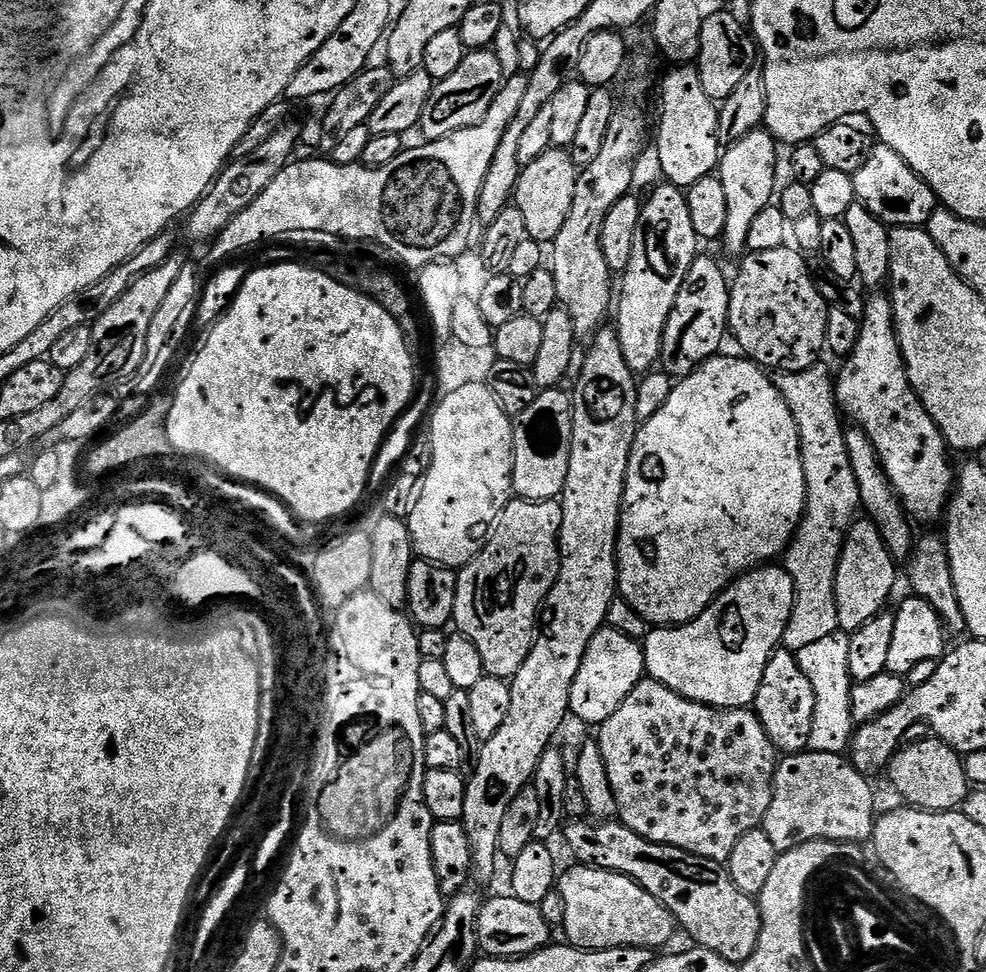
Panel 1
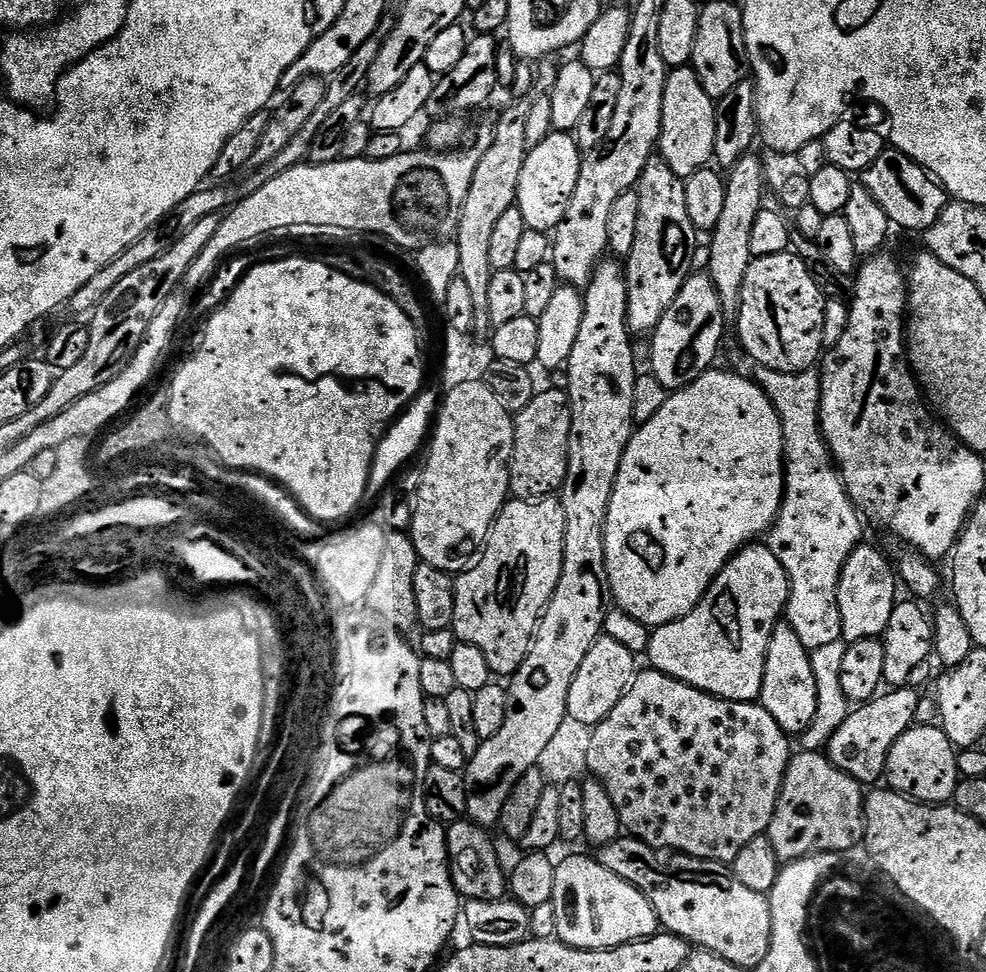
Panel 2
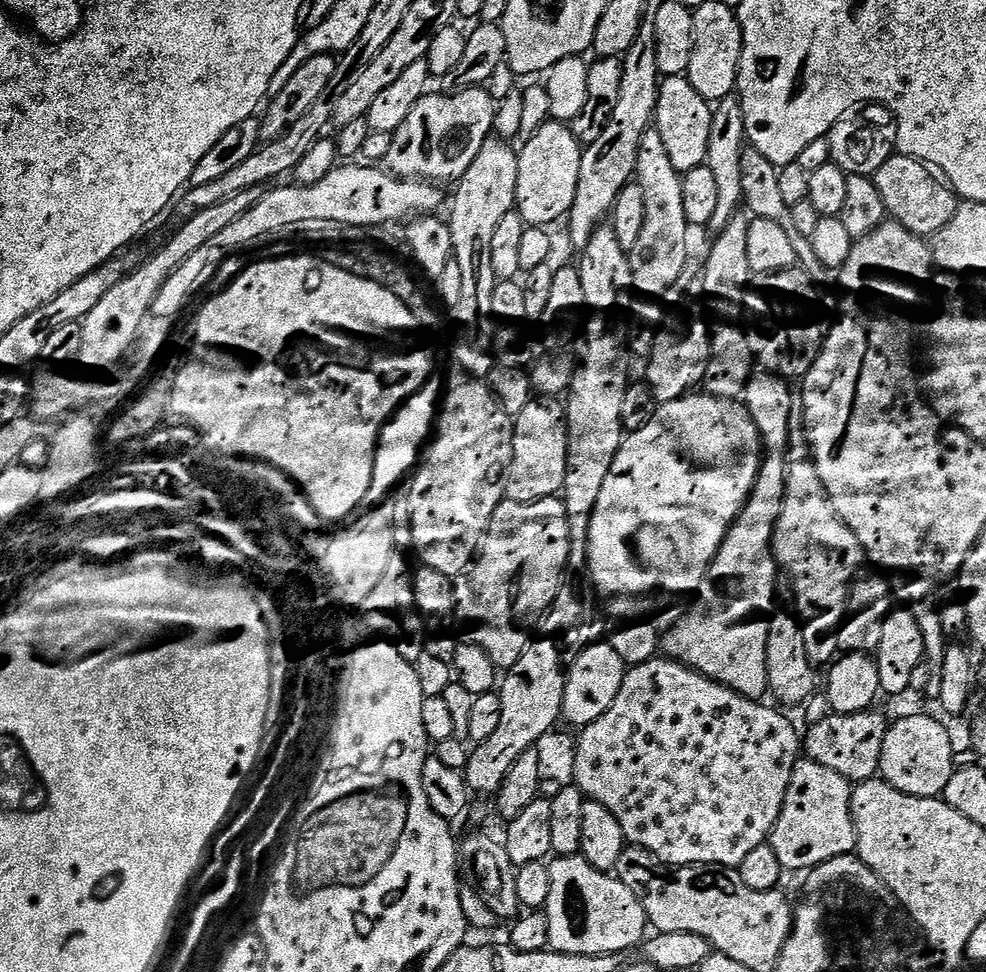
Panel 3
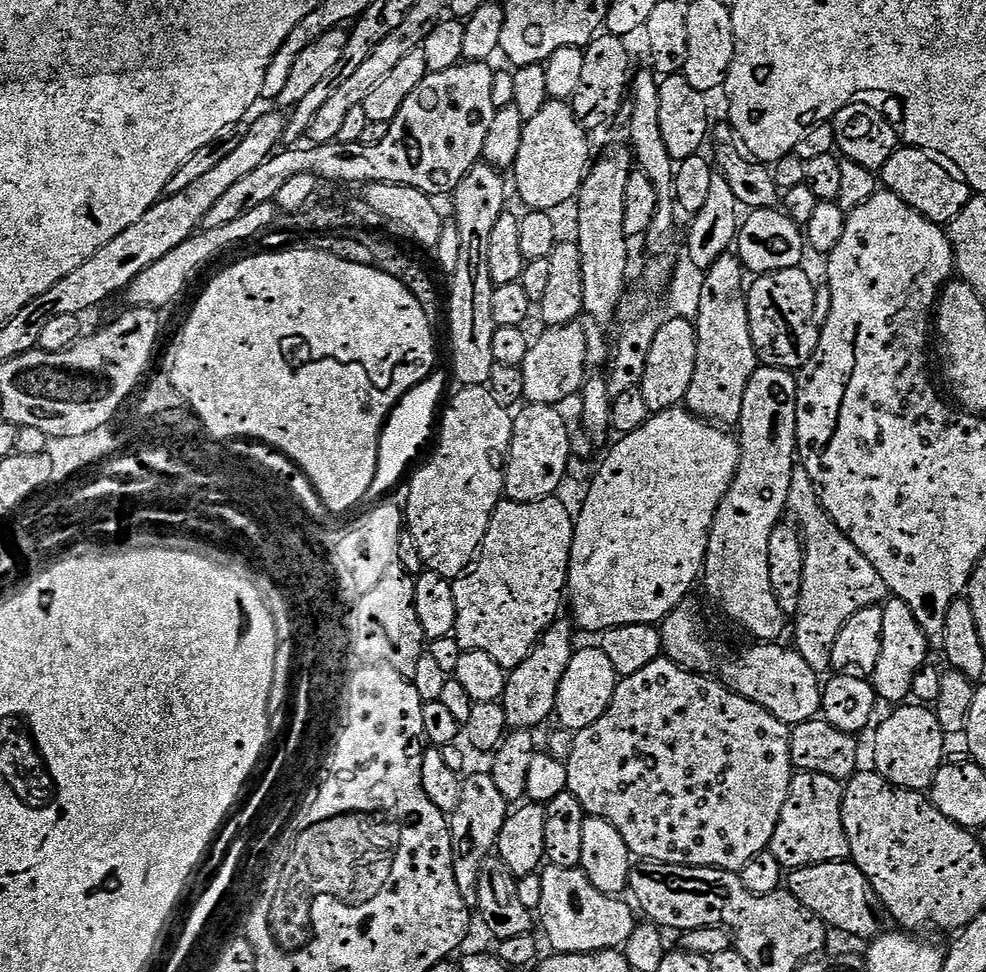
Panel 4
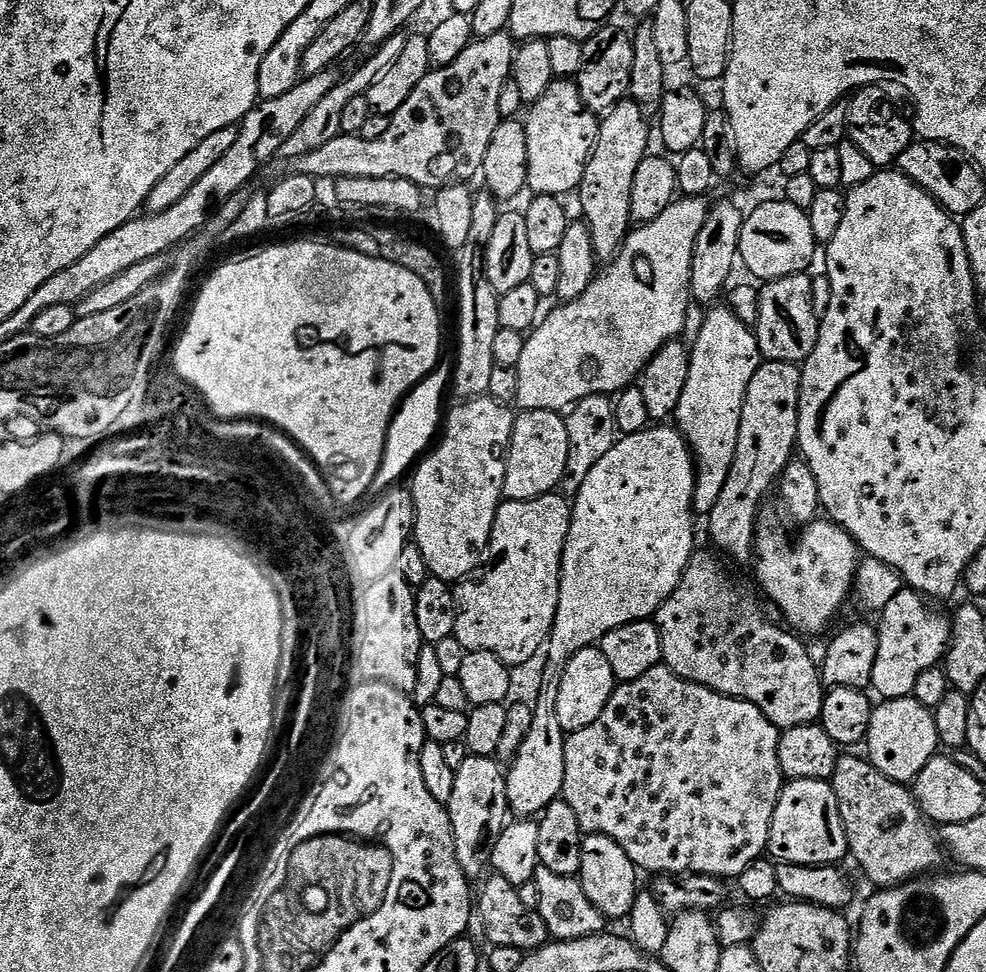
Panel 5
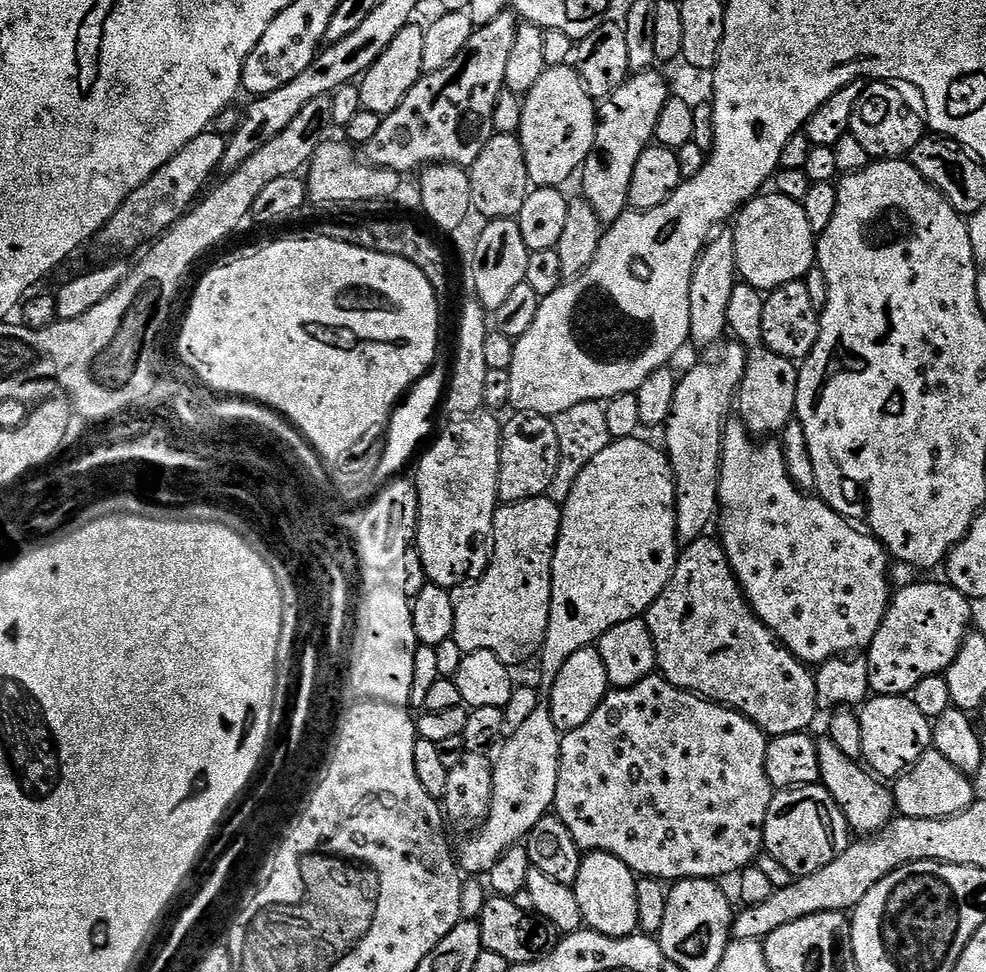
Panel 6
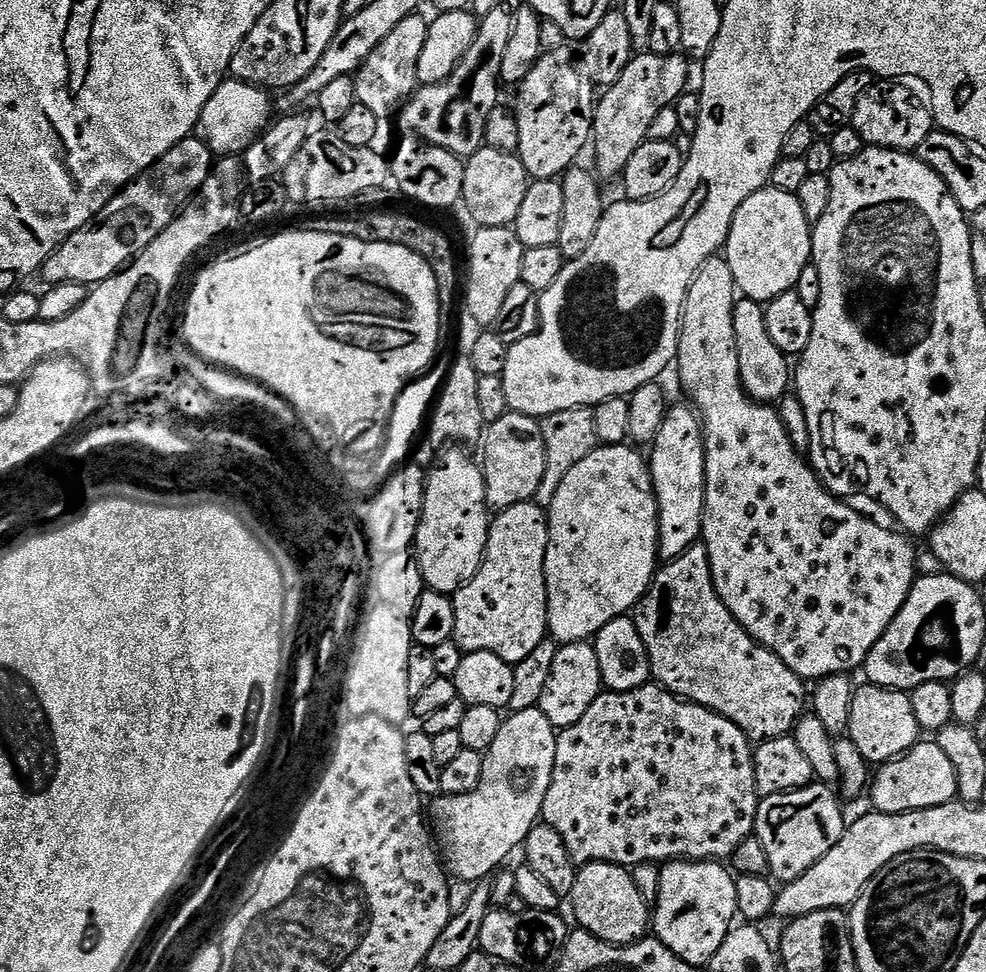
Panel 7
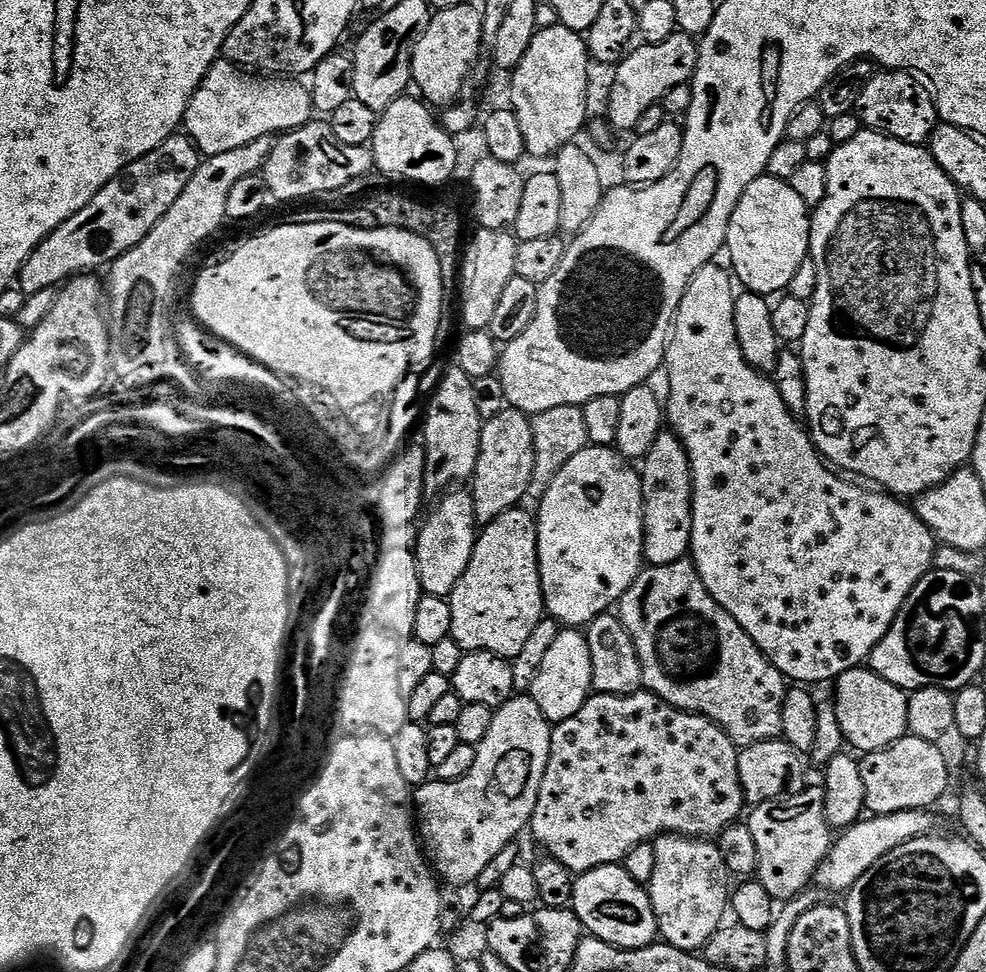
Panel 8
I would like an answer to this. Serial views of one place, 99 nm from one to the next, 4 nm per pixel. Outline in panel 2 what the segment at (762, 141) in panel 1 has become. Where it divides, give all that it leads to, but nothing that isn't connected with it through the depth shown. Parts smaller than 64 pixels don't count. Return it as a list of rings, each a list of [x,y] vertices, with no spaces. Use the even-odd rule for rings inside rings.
[[[756,154],[744,156],[730,169],[726,176],[725,202],[722,215],[719,216],[716,228],[710,232],[709,248],[711,251],[707,276],[714,282],[718,298],[725,313],[732,314],[739,309],[742,282],[746,270],[754,259],[750,250],[750,230],[754,230],[754,218],[758,218],[764,200],[764,164]]]

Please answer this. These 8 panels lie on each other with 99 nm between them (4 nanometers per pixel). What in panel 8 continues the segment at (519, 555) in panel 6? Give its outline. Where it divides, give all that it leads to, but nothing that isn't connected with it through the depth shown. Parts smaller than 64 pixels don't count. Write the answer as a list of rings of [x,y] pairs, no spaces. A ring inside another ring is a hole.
[[[524,506],[511,508],[510,510],[506,510],[506,514],[494,518],[494,522],[485,524],[479,529],[476,537],[476,545],[474,546],[474,554],[470,560],[470,566],[466,568],[466,574],[462,574],[458,586],[453,590],[450,597],[450,614],[454,614],[451,637],[458,642],[458,646],[464,648],[465,653],[489,652],[495,656],[505,658],[515,658],[518,654],[522,654],[522,648],[526,646],[526,642],[529,641],[536,627],[540,625],[541,620],[545,619],[546,616],[542,582],[540,581],[540,563],[538,562],[538,530],[536,529],[535,515],[533,515],[531,511],[528,513],[527,510],[524,509]]]

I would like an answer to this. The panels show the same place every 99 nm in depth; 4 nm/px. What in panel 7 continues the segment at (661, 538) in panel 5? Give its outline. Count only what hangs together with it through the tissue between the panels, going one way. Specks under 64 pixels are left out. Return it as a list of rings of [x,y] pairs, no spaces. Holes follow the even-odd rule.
[[[627,443],[610,444],[596,447],[590,455],[582,459],[562,479],[554,502],[546,511],[548,513],[548,545],[546,546],[546,590],[548,591],[548,636],[555,640],[557,645],[578,644],[591,641],[610,622],[619,616],[627,616],[640,603],[641,598],[648,593],[658,571],[660,560],[660,510],[656,501],[655,482],[652,480],[652,469],[649,461],[635,447],[628,448]],[[539,710],[517,720],[520,720],[517,724],[505,722],[502,730],[498,730],[498,738],[494,738],[494,746],[490,746],[490,750],[484,756],[482,778],[474,790],[457,796],[441,794],[431,801],[430,824],[434,829],[434,836],[438,841],[438,848],[447,871],[455,879],[457,876],[460,880],[472,880],[471,882],[487,881],[503,865],[500,863],[515,848],[517,851],[523,845],[530,830],[541,819],[546,790],[550,790],[550,778],[554,774],[558,732]]]

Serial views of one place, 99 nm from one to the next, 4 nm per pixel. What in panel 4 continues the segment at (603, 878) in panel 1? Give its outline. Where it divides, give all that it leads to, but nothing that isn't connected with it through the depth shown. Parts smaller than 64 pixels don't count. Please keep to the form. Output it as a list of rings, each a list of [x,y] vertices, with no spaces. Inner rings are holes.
[[[548,864],[539,873],[539,878],[542,902],[538,909],[538,924],[544,927],[544,936],[553,953],[623,949],[638,923],[637,913],[627,899],[624,901],[620,896],[602,894],[579,867],[563,868]]]

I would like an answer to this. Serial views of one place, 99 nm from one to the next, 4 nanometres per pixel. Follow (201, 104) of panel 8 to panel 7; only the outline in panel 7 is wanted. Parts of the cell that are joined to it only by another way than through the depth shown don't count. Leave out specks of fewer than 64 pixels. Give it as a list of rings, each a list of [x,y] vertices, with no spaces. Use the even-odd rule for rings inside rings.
[[[225,78],[214,92],[214,98],[210,98],[210,102],[202,110],[198,125],[200,139],[207,142],[217,157],[243,154],[253,140],[269,127],[273,119],[272,100],[268,96],[271,95],[257,85],[235,78]]]

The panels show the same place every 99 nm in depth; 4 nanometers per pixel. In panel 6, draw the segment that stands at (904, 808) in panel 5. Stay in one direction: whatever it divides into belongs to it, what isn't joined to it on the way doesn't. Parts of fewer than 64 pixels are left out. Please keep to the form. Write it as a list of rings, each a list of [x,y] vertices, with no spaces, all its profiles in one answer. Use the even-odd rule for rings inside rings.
[[[827,738],[816,740],[818,750],[818,770],[820,771],[820,784],[831,794],[836,803],[836,807],[842,810],[846,818],[849,829],[856,834],[875,834],[881,828],[886,827],[897,815],[896,799],[892,796],[891,787],[883,779],[877,778],[867,767],[862,766],[860,760],[852,760],[846,754],[842,754],[842,749],[834,746],[834,742]]]

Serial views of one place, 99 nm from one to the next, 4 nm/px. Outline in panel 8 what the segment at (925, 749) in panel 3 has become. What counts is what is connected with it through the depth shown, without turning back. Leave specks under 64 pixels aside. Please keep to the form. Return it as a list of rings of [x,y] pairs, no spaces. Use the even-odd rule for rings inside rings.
[[[861,666],[854,670],[846,670],[834,681],[836,688],[836,713],[838,724],[842,726],[842,734],[849,745],[857,748],[860,754],[877,752],[889,748],[894,742],[909,735],[908,730],[908,698],[909,693],[903,688],[894,686],[894,682],[886,682],[871,667]]]

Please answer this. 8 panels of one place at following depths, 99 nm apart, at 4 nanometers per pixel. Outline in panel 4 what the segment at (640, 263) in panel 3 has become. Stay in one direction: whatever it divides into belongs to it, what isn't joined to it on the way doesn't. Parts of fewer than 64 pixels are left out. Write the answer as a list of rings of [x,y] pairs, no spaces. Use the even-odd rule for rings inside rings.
[[[652,70],[648,72],[637,71],[630,84],[630,108],[632,104],[632,121],[628,124],[628,136],[632,139],[630,151],[638,165],[639,171],[644,172],[658,190],[658,210],[654,214],[654,222],[650,222],[650,230],[646,234],[656,250],[664,250],[672,231],[676,228],[677,205],[673,197],[673,180],[676,169],[670,158],[670,150],[666,150],[666,142],[662,139],[662,122],[658,119],[658,113],[662,98],[660,97],[660,80],[657,73]]]

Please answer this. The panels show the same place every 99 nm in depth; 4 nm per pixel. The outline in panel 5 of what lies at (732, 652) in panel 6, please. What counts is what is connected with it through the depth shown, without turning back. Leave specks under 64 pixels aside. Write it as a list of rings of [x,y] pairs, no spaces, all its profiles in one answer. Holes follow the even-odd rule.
[[[693,551],[692,560],[682,574],[682,582],[678,582],[674,594],[666,598],[654,617],[654,623],[660,630],[663,667],[669,668],[683,680],[758,706],[758,710],[770,718],[775,728],[783,730],[817,723],[822,714],[826,689],[821,669],[813,660],[809,645],[787,627],[779,623],[771,624],[760,613],[755,598],[720,565],[719,555],[711,556],[708,552],[700,551]]]

